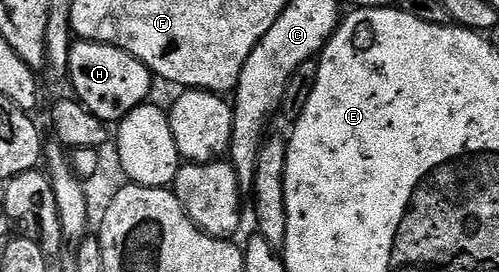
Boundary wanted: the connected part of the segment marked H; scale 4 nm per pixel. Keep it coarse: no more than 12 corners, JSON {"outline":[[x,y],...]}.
{"outline":[[74,41],[67,82],[106,124],[142,105],[154,75],[135,56]]}

